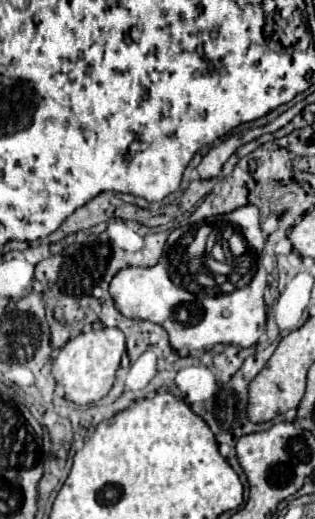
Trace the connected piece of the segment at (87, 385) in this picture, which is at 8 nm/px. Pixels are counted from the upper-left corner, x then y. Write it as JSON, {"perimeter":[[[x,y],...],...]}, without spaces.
{"perimeter":[[[102,328],[102,330],[90,330],[82,332],[74,340],[68,340],[66,346],[60,348],[60,354],[54,358],[52,374],[58,384],[64,386],[66,398],[72,400],[78,406],[88,406],[104,398],[112,384],[114,374],[120,366],[120,358],[126,352],[126,340],[120,328]]]}

